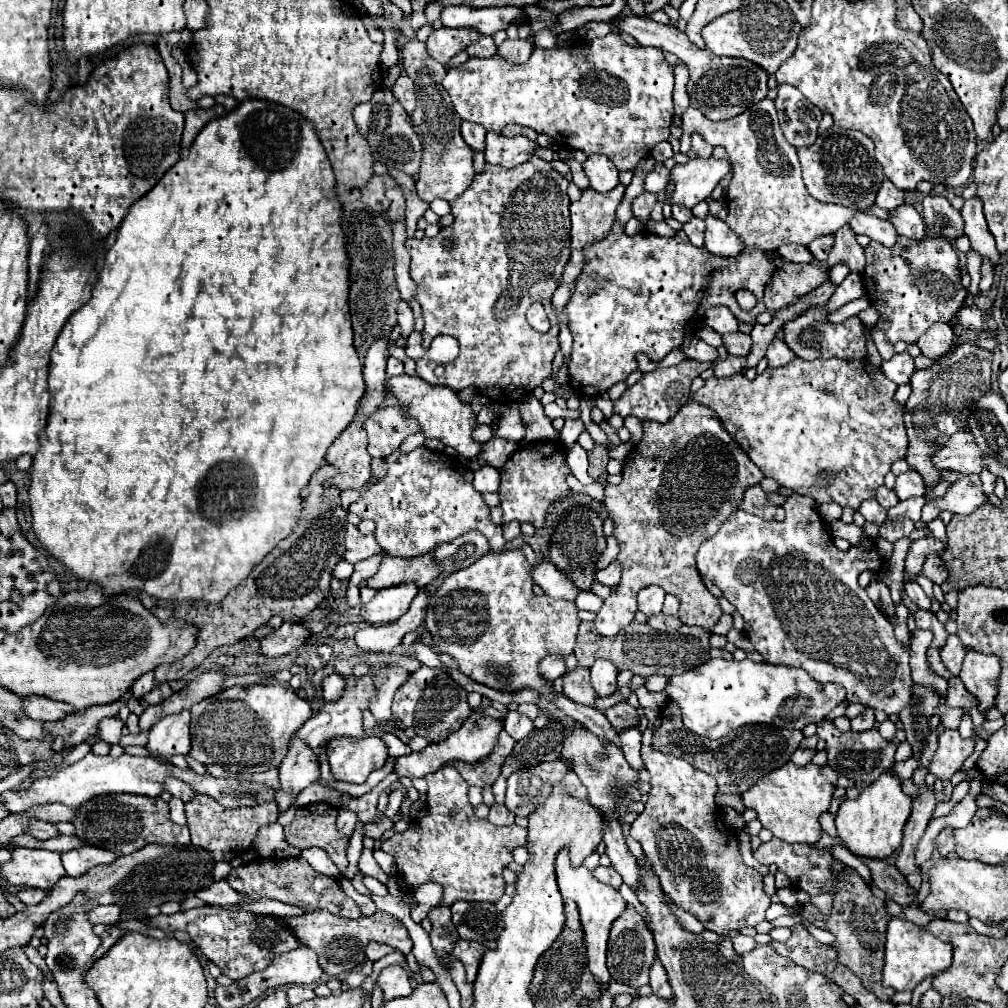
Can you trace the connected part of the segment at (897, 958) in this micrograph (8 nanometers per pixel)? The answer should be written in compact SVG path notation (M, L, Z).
M892 916L886 930L886 950L884 950L884 968L882 984L892 986L894 990L914 990L914 986L930 974L938 974L948 968L952 962L952 946L938 940L928 928L916 926L914 922Z

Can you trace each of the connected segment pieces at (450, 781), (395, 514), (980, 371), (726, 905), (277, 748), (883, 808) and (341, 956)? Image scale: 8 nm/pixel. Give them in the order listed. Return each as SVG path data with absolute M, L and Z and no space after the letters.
M450 764L428 774L426 782L426 814L412 820L404 834L384 840L382 850L394 854L398 874L410 888L428 880L440 882L444 886L442 906L452 906L456 900L496 902L506 884L502 870L512 862L512 850L526 844L526 828L518 824L494 826L486 818L476 818L468 800L468 784Z
M426 446L414 448L412 452L396 450L386 458L386 464L388 464L386 476L382 476L378 480L370 480L366 484L366 492L362 494L362 498L352 502L348 510L358 514L360 518L368 518L368 520L376 522L376 532L374 532L376 540L380 542L384 552L392 554L392 556L412 558L412 556L428 554L436 548L436 544L452 542L456 536L460 536L468 530L482 532L488 538L490 548L494 552L502 552L504 546L506 546L506 540L502 536L500 526L492 524L490 508L482 500L480 492L476 492L474 486L472 486L472 470L464 464L454 464L454 462L460 462L460 460L452 458L444 452L430 450Z
M960 342L940 360L936 360L926 370L916 370L910 378L912 394L904 408L904 424L908 430L908 452L906 462L912 470L916 470L926 484L926 492L930 494L934 486L940 482L940 470L934 466L932 456L944 446L952 434L964 432L968 426L968 416L978 398L990 392L990 368L992 368L992 352L982 352L978 346L972 352L972 342Z
M646 730L641 757L652 774L652 788L644 812L630 826L630 836L640 842L646 860L652 862L664 894L718 936L760 924L770 906L770 896L762 890L762 874L742 862L736 830L726 828L720 818L714 800L716 778L674 754L653 749L653 733Z
M280 684L232 686L192 706L190 758L204 766L218 764L230 772L266 772L278 768L288 752L288 734L312 716L308 700Z
M884 770L876 782L866 786L858 798L844 798L836 812L838 836L854 852L868 858L888 858L900 848L902 828L912 812L912 798L902 792L902 780L890 770Z
M314 910L314 912L306 912L302 916L296 916L296 918L284 918L284 922L288 922L292 926L292 930L296 930L300 944L312 946L320 954L320 966L324 966L324 972L328 976L340 976L344 972L354 970L358 964L362 964L364 946L370 940L384 942L392 948L398 948L404 956L408 956L412 952L412 940L410 940L406 926L400 920L396 920L394 916L380 912L380 910L376 910L376 914L372 914L372 916L360 916L358 920L328 914L328 910Z

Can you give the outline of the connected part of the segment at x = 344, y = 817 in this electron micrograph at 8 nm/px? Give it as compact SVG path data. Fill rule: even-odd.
M342 810L342 812L338 814L338 830L340 830L346 838L350 838L352 832L354 832L354 824L356 824L356 820L358 820L358 816L356 816L354 812Z

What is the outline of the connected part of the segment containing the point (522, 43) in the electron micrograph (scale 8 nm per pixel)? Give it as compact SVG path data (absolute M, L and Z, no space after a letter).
M506 38L500 46L498 46L498 52L500 54L504 54L510 62L526 62L528 60L528 56L532 54L532 42L526 38L526 40L522 40L522 38Z

